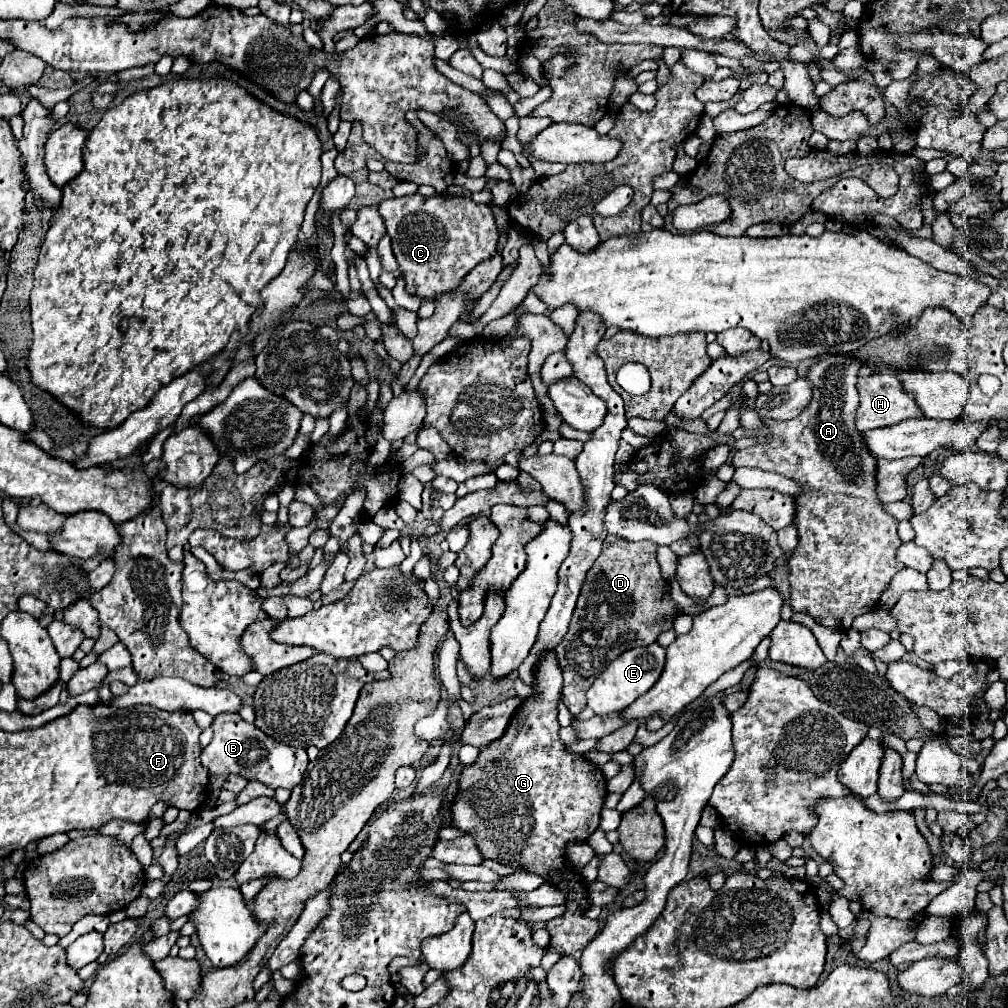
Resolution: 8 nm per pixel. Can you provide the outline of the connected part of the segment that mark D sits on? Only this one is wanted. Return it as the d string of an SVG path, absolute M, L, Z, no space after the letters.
M609 534L605 538L605 546L599 554L599 558L593 562L593 566L587 572L585 584L581 588L581 594L577 598L577 606L569 624L569 630L565 638L555 648L557 660L563 672L563 704L569 708L573 716L579 716L581 710L587 706L585 692L593 684L593 680L609 666L613 658L617 658L621 652L653 644L659 636L659 632L673 628L673 620L679 614L677 604L671 598L669 582L663 580L659 572L659 562L655 558L657 544L655 542L629 542L619 536Z

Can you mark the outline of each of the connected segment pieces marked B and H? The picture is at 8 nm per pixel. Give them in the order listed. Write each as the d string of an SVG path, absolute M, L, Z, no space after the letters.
M217 714L213 724L213 740L207 748L201 752L201 764L209 768L209 772L215 776L213 786L219 790L221 782L227 774L241 774L247 780L257 780L267 784L269 788L287 788L291 790L301 782L303 772L307 768L307 752L303 748L285 746L273 738L269 738L265 732L261 732L255 724L245 722L239 714Z
M877 372L865 378L859 378L857 382L859 390L859 408L857 408L857 430L865 432L871 428L891 426L907 418L921 418L923 410L901 390L901 382L891 372Z

